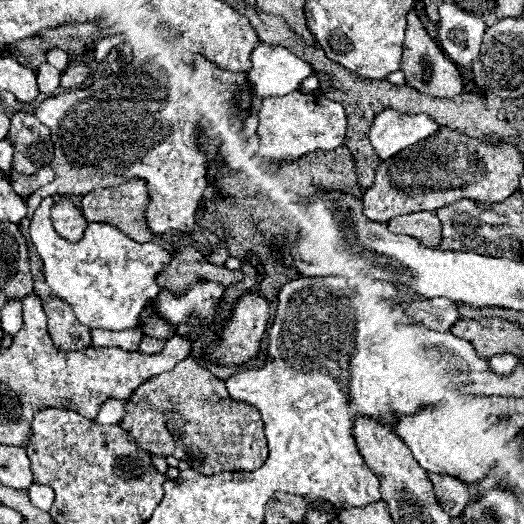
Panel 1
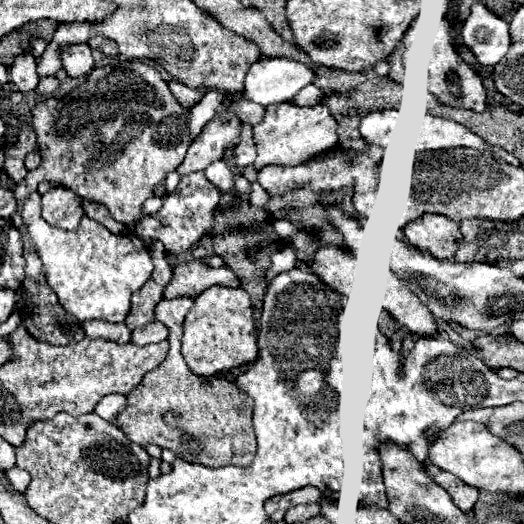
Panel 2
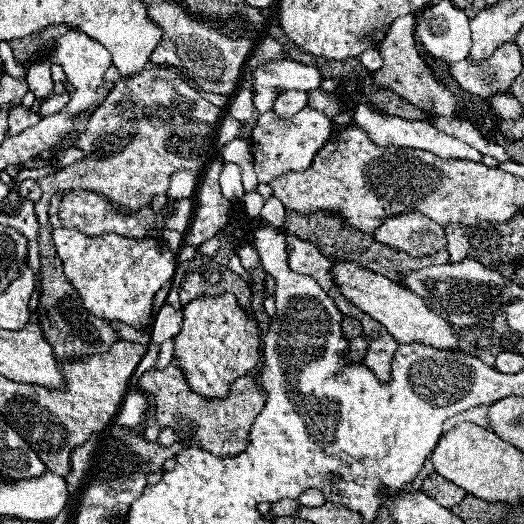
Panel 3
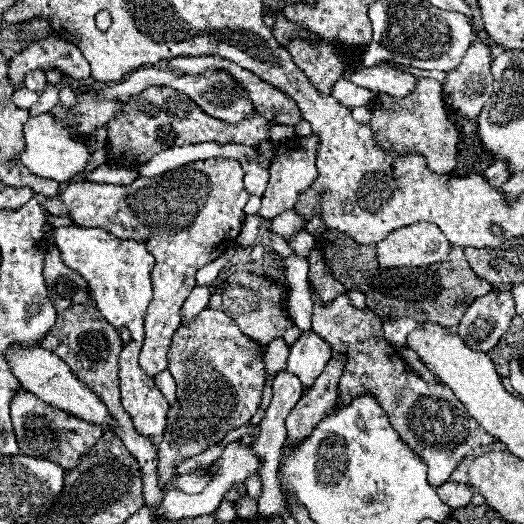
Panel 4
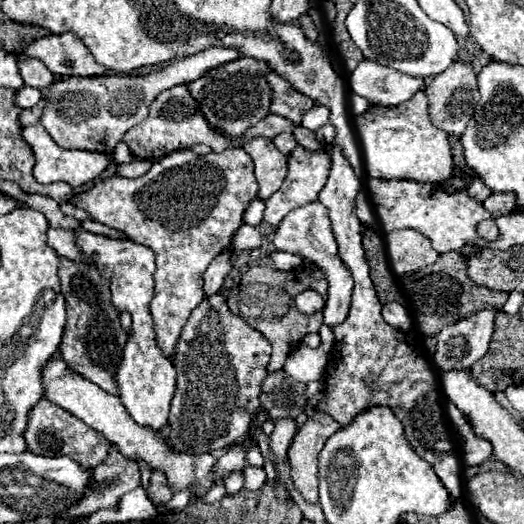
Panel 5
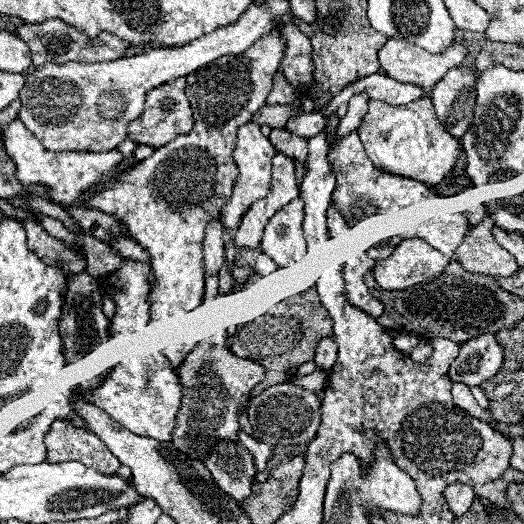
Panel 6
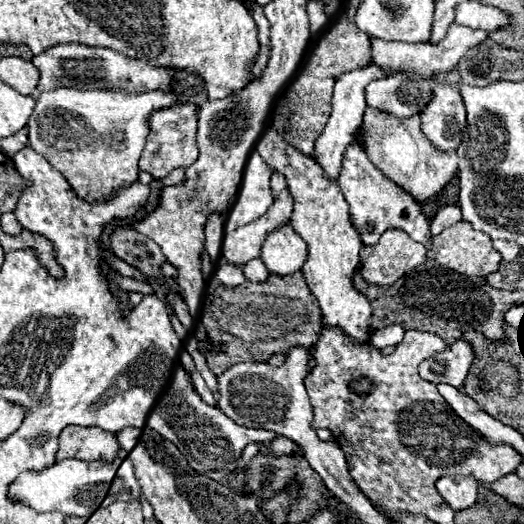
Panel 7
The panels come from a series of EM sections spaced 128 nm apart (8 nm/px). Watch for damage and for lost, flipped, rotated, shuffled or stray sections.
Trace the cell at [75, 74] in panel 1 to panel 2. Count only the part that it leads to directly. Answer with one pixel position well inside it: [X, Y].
[47, 86]

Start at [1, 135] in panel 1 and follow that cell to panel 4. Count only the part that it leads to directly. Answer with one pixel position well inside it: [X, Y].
[54, 53]

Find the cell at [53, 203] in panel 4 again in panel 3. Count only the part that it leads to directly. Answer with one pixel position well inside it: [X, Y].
[30, 191]

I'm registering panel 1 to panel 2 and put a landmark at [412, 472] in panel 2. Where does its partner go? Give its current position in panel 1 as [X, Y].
[407, 477]

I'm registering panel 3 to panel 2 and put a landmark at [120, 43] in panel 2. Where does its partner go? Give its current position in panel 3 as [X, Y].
[140, 46]

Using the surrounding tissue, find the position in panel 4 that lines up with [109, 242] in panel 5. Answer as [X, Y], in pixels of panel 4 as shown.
[102, 245]

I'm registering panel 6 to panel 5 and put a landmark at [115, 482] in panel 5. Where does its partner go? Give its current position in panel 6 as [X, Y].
[119, 491]

